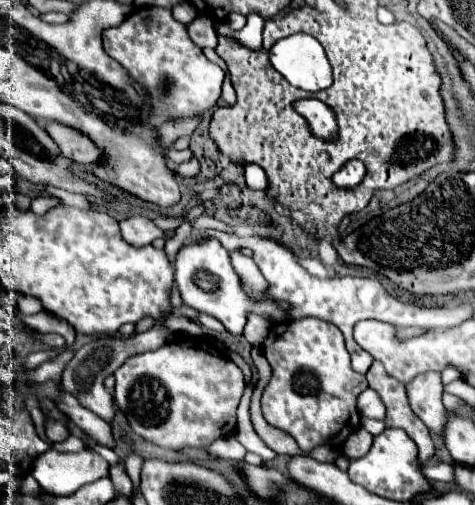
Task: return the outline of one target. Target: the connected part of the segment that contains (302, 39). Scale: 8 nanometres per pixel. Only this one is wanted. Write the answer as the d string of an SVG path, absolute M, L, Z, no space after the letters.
M293 34L279 40L269 53L272 66L293 86L319 92L331 86L331 66L323 46L309 34Z

